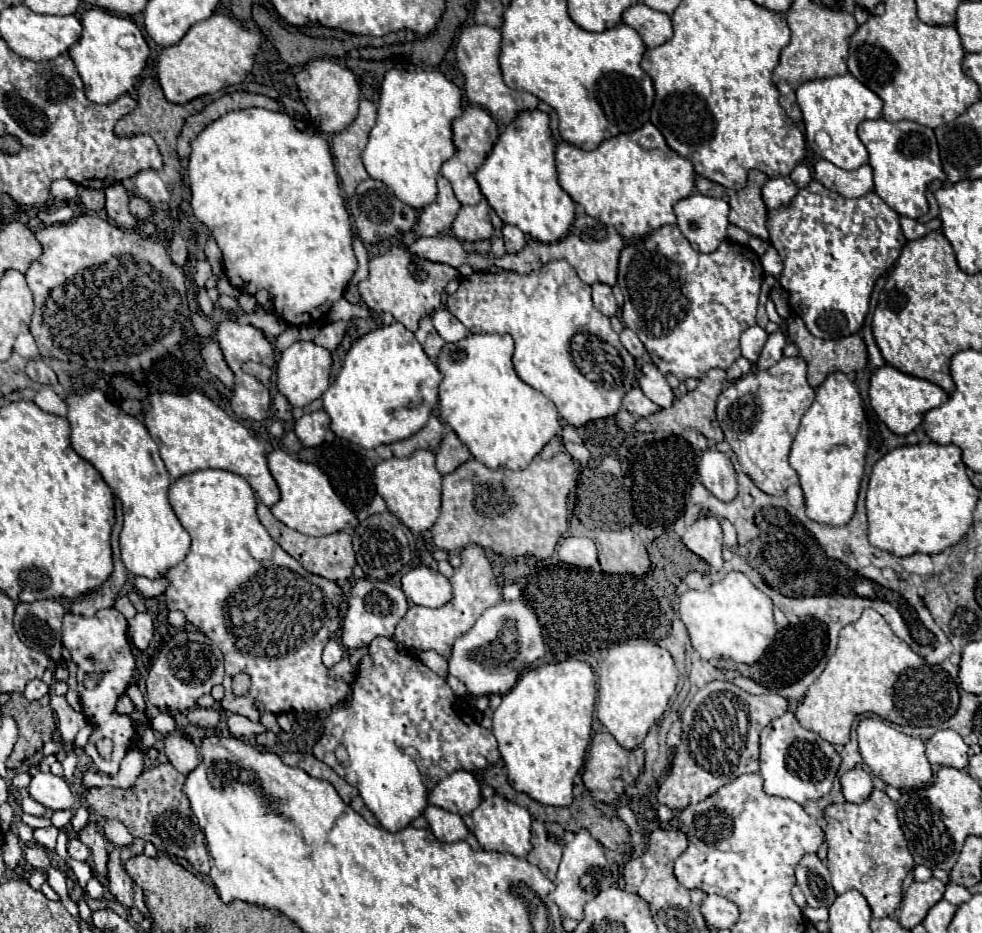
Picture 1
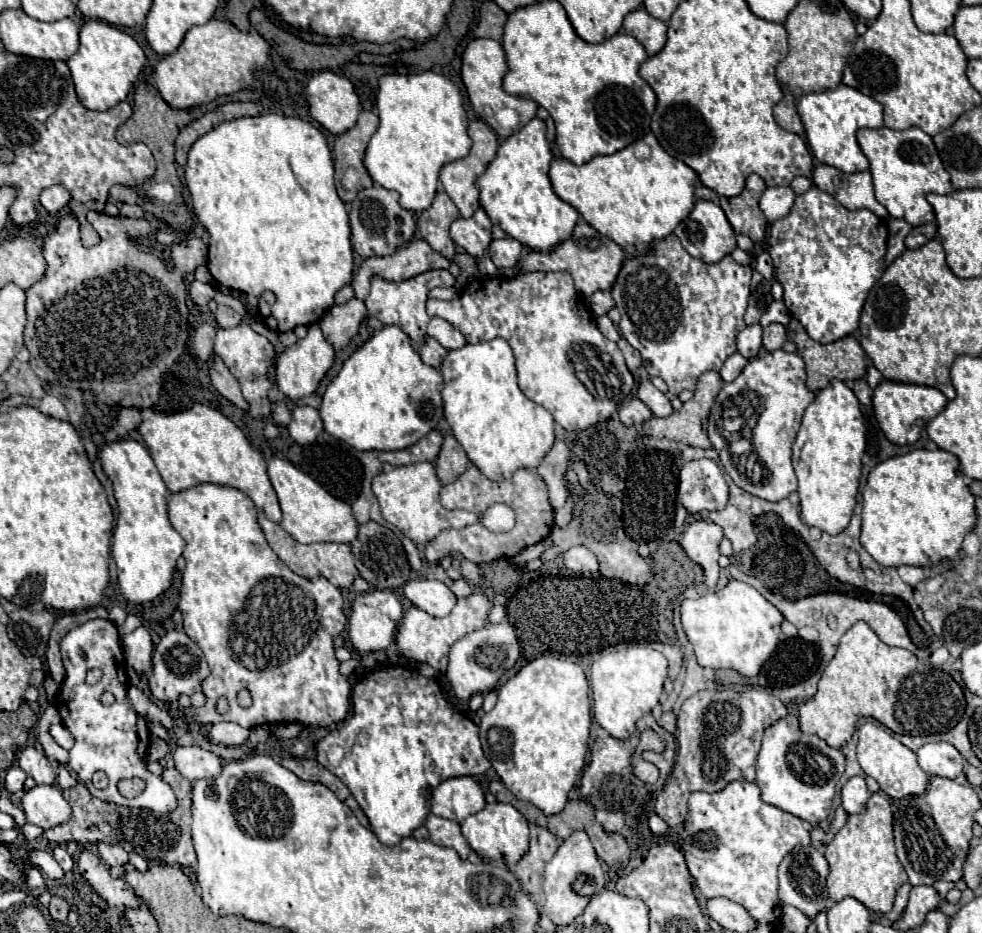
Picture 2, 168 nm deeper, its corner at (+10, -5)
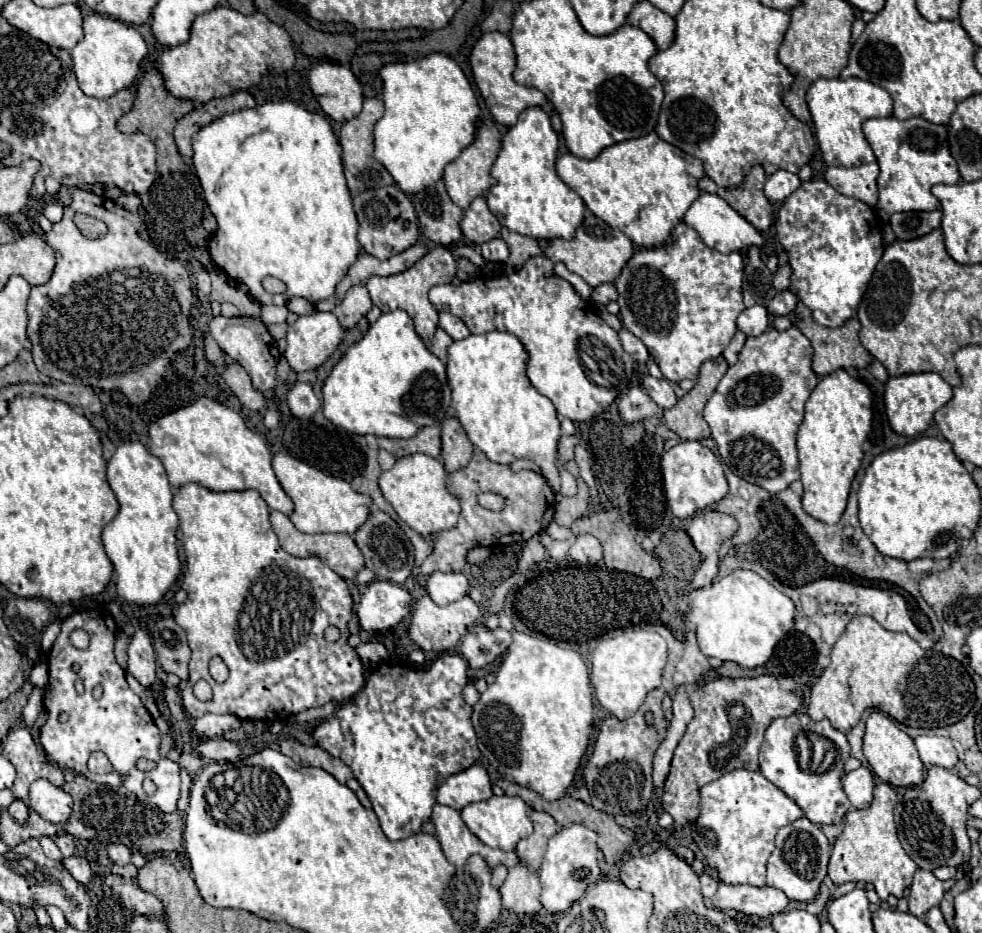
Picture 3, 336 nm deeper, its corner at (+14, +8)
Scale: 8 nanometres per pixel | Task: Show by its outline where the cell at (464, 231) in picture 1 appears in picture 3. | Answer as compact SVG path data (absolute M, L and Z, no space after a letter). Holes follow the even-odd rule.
M482 196L474 198L470 208L464 210L460 228L462 228L462 234L474 244L484 244L484 242L500 236L500 222L488 210L488 204Z

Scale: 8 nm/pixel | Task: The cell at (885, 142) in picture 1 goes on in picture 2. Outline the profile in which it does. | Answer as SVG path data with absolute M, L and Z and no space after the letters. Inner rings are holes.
M882 127L882 129L860 129L858 143L870 161L870 173L874 177L874 193L878 203L882 203L892 217L904 219L912 227L930 223L934 219L934 211L932 205L926 201L926 195L928 193L948 195L954 191L950 175L940 161L932 137L918 127L910 127L904 131Z

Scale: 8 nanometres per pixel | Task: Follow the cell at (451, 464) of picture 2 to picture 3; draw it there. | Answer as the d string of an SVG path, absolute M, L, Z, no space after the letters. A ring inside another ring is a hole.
M446 418L442 422L442 462L446 472L456 472L464 468L472 458L474 446L464 434L456 418Z

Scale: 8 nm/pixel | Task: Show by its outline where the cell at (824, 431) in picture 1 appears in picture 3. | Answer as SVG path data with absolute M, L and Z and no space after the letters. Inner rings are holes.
M836 370L824 376L806 400L806 414L798 430L796 448L800 460L800 480L804 486L804 510L826 524L836 524L846 508L850 484L862 462L862 444L872 430L870 388Z

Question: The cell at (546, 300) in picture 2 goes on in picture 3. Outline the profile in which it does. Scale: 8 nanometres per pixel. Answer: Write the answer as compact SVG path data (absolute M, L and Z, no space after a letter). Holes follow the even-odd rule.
M532 256L526 264L508 276L482 276L462 284L442 284L434 286L428 300L436 310L446 310L458 316L472 334L484 334L490 330L510 332L518 336L524 350L528 352L526 376L532 386L552 400L558 414L570 418L572 422L586 422L594 414L608 408L618 394L622 394L632 378L634 360L622 350L616 330L612 330L590 306L582 300L568 282L558 278L554 272L554 262L546 256Z

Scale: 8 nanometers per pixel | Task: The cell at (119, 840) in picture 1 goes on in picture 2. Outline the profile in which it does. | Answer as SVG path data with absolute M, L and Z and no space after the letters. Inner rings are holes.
M98 843L98 853L102 857L102 861L106 865L126 865L128 863L128 853L122 847L116 845L106 845L106 843Z

